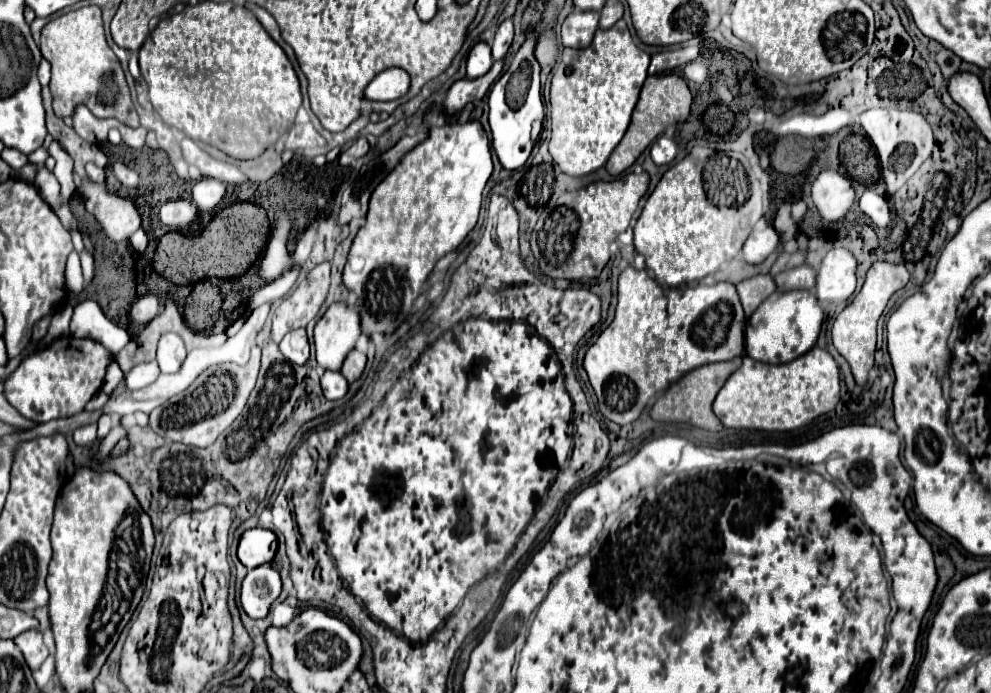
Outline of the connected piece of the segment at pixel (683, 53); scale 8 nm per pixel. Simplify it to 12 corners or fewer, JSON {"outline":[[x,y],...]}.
{"outline":[[692,46],[652,56],[648,72],[674,70],[696,60]]}

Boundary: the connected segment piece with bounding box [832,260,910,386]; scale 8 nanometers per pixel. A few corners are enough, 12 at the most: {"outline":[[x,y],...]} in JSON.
{"outline":[[878,260],[832,324],[832,344],[864,384],[876,322],[908,270]]}

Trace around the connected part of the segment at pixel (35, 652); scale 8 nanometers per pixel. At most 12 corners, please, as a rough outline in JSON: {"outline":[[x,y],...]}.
{"outline":[[38,630],[16,636],[30,670],[38,670],[48,658]]}

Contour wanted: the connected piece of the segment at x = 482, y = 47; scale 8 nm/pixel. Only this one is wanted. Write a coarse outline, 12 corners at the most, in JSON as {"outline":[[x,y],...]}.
{"outline":[[476,44],[468,56],[468,78],[480,78],[492,66],[490,46]]}

